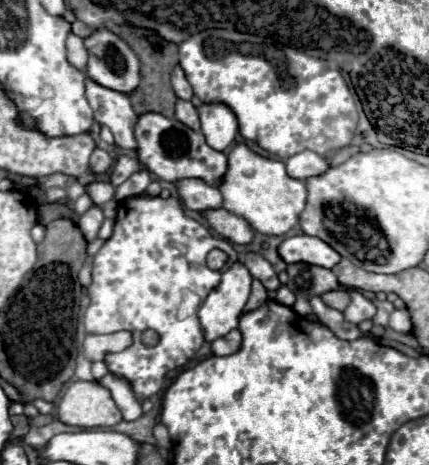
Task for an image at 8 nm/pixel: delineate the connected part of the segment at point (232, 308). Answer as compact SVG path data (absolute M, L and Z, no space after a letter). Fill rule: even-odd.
M235 262L221 274L219 286L211 290L211 294L199 308L197 316L207 342L213 342L215 338L221 338L229 334L229 330L237 328L239 314L245 308L249 292L251 274L241 262Z

